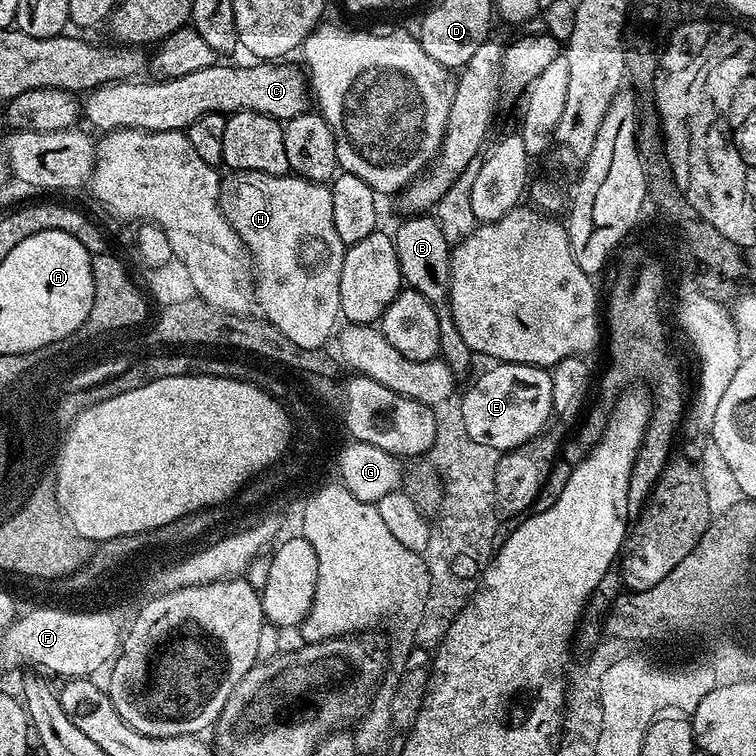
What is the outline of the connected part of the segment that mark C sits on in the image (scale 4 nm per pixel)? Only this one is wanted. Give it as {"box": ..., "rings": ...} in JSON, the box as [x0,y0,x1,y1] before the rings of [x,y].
{"box":[82,62,310,133],"rings":[[[217,62],[210,65],[206,70],[194,70],[194,74],[182,74],[173,80],[159,79],[154,84],[136,84],[140,82],[113,82],[111,84],[103,84],[100,88],[93,88],[83,97],[82,100],[82,116],[86,121],[89,120],[94,127],[100,128],[101,133],[115,132],[118,128],[137,128],[138,130],[146,130],[147,132],[184,132],[191,124],[198,122],[198,118],[202,118],[206,114],[214,114],[215,112],[223,112],[231,114],[234,112],[257,112],[258,114],[266,114],[272,116],[275,120],[287,122],[293,120],[301,112],[309,111],[310,108],[310,81],[303,67],[288,64],[292,62],[252,62],[249,68],[235,68],[232,64],[223,64]]]}

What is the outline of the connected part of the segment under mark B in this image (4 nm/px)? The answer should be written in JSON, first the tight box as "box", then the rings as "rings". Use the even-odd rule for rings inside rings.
{"box":[394,214,474,369],"rings":[[[412,214],[397,226],[394,231],[396,253],[400,266],[400,279],[407,287],[412,288],[422,298],[426,298],[436,307],[440,319],[440,356],[444,363],[451,364],[453,369],[468,368],[474,361],[474,354],[466,342],[462,342],[462,334],[458,334],[458,326],[454,326],[452,310],[448,307],[448,283],[450,282],[450,266],[452,265],[452,248],[442,234],[442,226],[432,214]]]}

